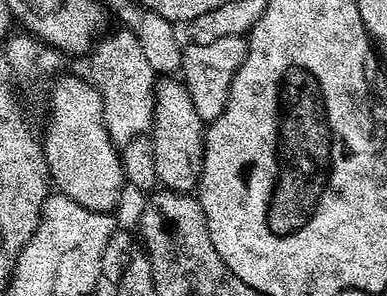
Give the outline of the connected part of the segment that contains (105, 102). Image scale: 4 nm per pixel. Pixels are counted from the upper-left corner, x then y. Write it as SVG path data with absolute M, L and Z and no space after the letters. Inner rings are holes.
M119 30L110 36L102 45L89 53L90 73L98 93L102 95L102 105L106 113L104 122L113 144L119 146L132 142L132 138L147 135L154 122L154 85L156 73L144 58L138 40L129 30Z

